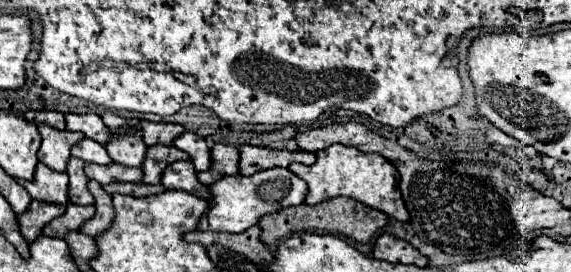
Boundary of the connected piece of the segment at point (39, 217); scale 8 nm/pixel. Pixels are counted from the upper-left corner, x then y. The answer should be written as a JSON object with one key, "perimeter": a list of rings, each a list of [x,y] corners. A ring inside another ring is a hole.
{"perimeter":[[[32,200],[30,208],[22,214],[18,214],[18,226],[20,226],[20,234],[28,240],[34,242],[36,236],[42,234],[42,228],[54,220],[56,216],[60,216],[64,212],[64,208],[60,204],[42,204],[40,200]]]}

